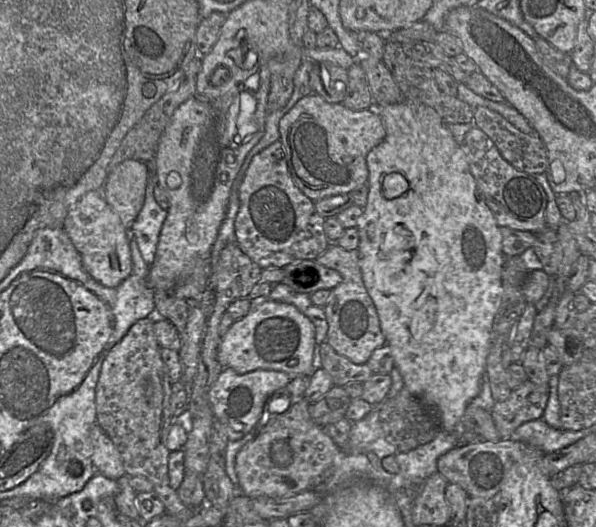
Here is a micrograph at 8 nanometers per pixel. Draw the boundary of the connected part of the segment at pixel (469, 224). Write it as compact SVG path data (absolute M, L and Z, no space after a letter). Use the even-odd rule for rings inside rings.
M403 100L394 104L377 105L376 113L383 120L386 136L366 156L369 172L367 181L368 196L363 213L359 217L356 226L359 233L359 245L356 251L362 272L362 281L376 308L381 331L386 339L386 344L392 350L394 367L399 370L404 381L404 387L411 394L418 397L435 414L441 430L449 433L463 432L461 419L467 406L481 392L483 377L486 372L486 359L490 349L492 325L503 296L502 269L506 256L502 252L500 227L470 172L465 152L455 141L452 133L446 127L446 123L433 108L422 103ZM389 173L400 173L409 184L409 189L406 193L391 200L386 199L382 191L383 179ZM424 287L429 287L429 296L421 308L414 309L412 304L419 297Z

